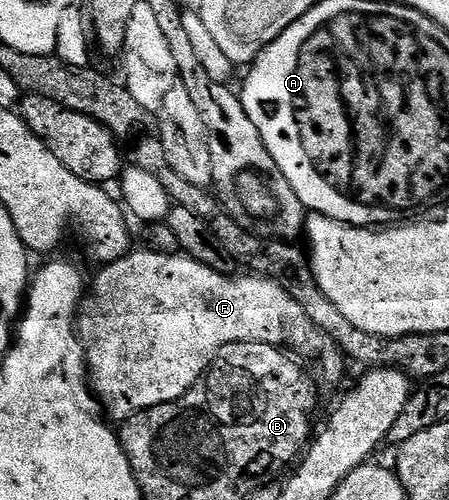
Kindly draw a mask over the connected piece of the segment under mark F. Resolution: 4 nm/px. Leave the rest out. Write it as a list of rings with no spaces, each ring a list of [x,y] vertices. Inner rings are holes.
[[[146,249],[132,250],[125,257],[106,264],[100,271],[103,272],[96,277],[95,284],[92,287],[90,284],[89,294],[79,304],[77,334],[79,342],[83,345],[83,355],[87,359],[89,386],[96,400],[101,404],[102,410],[105,412],[108,420],[122,421],[133,417],[139,411],[177,401],[182,395],[191,391],[193,384],[214,363],[215,358],[219,355],[219,351],[225,349],[225,345],[233,345],[234,343],[273,343],[276,345],[288,343],[292,347],[292,349],[290,348],[292,352],[300,351],[301,354],[308,355],[311,359],[316,359],[323,366],[329,378],[335,379],[343,371],[345,356],[340,351],[339,346],[321,329],[317,329],[317,325],[313,325],[313,321],[309,321],[305,309],[301,309],[301,305],[297,305],[297,301],[293,301],[293,297],[289,297],[289,293],[280,283],[274,283],[271,279],[260,279],[250,273],[243,273],[240,279],[235,279],[236,276],[234,274],[223,275],[220,271],[209,269],[185,254],[162,255],[161,253],[153,253]]]

